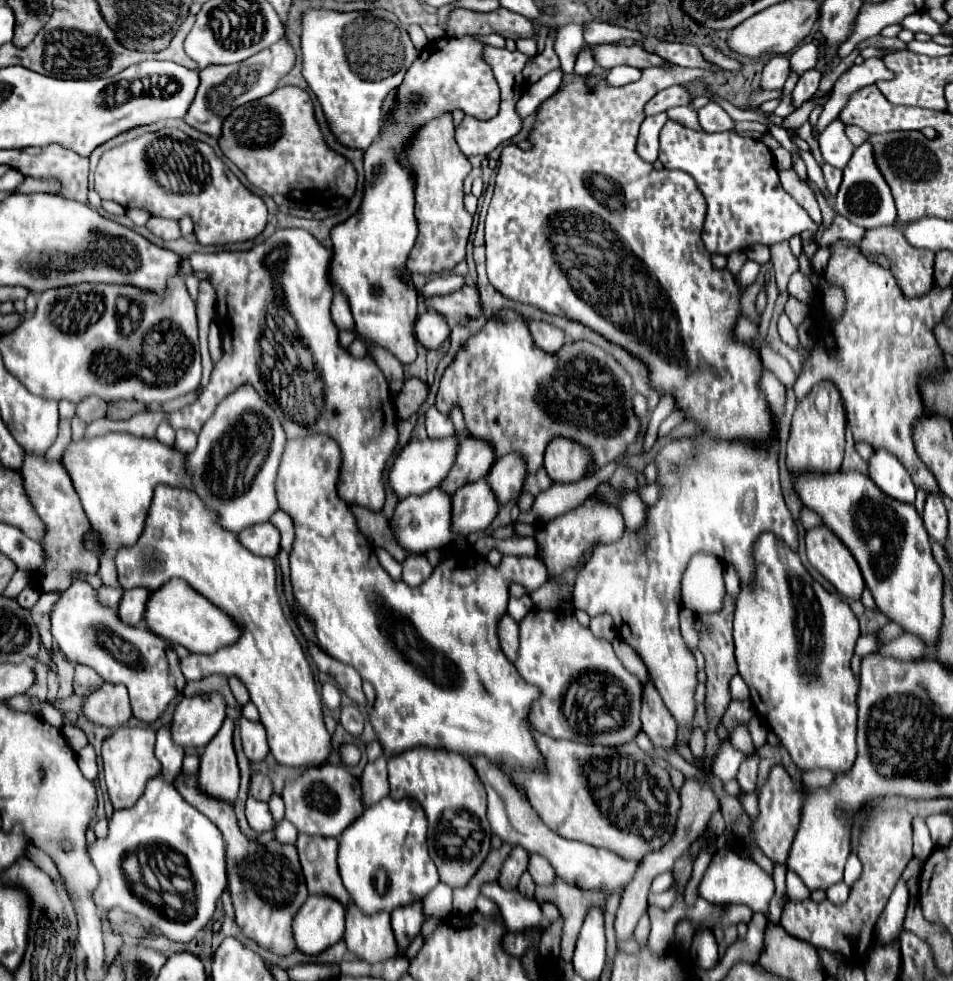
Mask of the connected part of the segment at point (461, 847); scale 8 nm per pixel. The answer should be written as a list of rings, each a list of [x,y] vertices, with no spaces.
[[[416,746],[388,762],[392,798],[416,798],[428,816],[428,848],[440,880],[452,888],[464,886],[490,852],[490,824],[484,814],[484,784],[468,760],[446,748]]]

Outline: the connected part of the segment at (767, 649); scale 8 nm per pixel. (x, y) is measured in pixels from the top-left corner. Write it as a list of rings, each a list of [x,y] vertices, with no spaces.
[[[766,532],[756,540],[754,546],[754,558],[756,558],[756,578],[754,586],[740,585],[740,598],[736,602],[736,612],[734,612],[734,642],[736,642],[736,662],[738,662],[738,672],[744,678],[744,682],[750,688],[750,696],[754,702],[756,712],[768,722],[768,726],[778,734],[782,748],[786,748],[796,762],[800,770],[814,770],[814,768],[828,768],[834,774],[848,772],[856,760],[856,692],[858,692],[858,678],[850,670],[850,658],[854,654],[854,644],[860,636],[860,628],[856,622],[856,616],[852,614],[850,606],[842,602],[836,594],[826,592],[802,566],[800,556],[792,552],[780,538],[774,534]]]

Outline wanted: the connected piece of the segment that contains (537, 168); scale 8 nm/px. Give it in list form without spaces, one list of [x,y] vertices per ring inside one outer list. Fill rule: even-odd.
[[[672,66],[672,68],[648,68],[642,70],[642,78],[638,82],[626,84],[626,86],[610,86],[606,82],[598,84],[588,84],[584,76],[574,78],[566,86],[562,86],[558,92],[554,92],[550,98],[546,98],[538,110],[536,110],[536,120],[532,124],[532,130],[528,134],[528,140],[532,142],[530,150],[522,150],[516,144],[508,144],[502,150],[500,156],[500,168],[496,176],[496,188],[494,196],[488,208],[486,216],[486,268],[488,268],[488,278],[490,284],[504,294],[506,298],[526,302],[532,306],[538,306],[550,314],[562,314],[570,320],[578,320],[598,334],[606,336],[610,342],[620,344],[628,348],[632,354],[640,356],[652,372],[652,384],[662,388],[662,392],[672,392],[676,396],[676,406],[686,410],[688,416],[700,422],[700,426],[722,440],[756,440],[756,442],[768,442],[768,436],[772,434],[772,416],[768,410],[768,404],[764,396],[758,390],[758,378],[762,374],[762,362],[752,348],[750,342],[738,342],[732,334],[736,316],[738,316],[738,298],[740,298],[740,288],[734,280],[734,276],[728,270],[716,270],[710,264],[710,254],[704,250],[700,232],[704,224],[704,214],[706,214],[706,202],[704,196],[700,194],[696,182],[692,176],[684,172],[672,172],[672,170],[654,170],[652,164],[644,162],[636,154],[636,138],[640,124],[644,120],[644,104],[658,94],[660,90],[672,86],[672,84],[688,84],[692,80],[704,78],[704,70],[692,70],[692,68],[682,68],[682,66]],[[594,174],[600,174],[616,184],[614,194],[602,194],[600,198],[594,196],[586,188],[586,180],[592,178]]]

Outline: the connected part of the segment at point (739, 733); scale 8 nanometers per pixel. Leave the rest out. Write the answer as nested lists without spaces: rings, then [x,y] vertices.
[[[738,724],[731,735],[732,746],[745,754],[750,754],[754,751],[750,732],[746,724]]]

